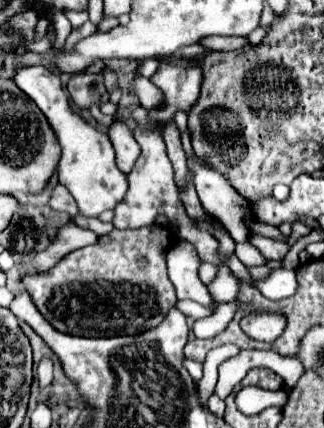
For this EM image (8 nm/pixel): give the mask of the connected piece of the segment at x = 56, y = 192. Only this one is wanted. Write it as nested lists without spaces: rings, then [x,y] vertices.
[[[57,184],[55,188],[53,188],[51,198],[49,198],[49,206],[51,206],[53,210],[67,212],[69,216],[79,214],[79,210],[77,210],[77,204],[75,204],[73,196],[71,196],[69,190],[67,190],[63,184]]]

